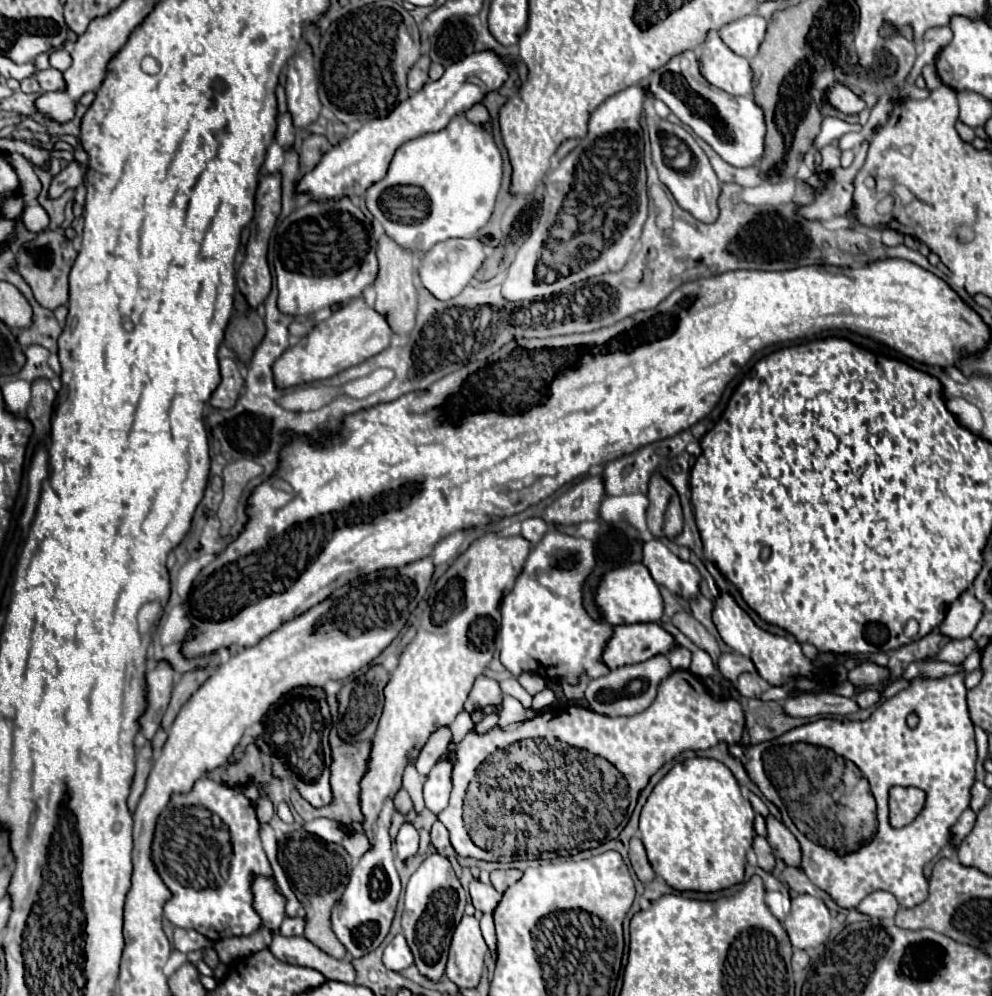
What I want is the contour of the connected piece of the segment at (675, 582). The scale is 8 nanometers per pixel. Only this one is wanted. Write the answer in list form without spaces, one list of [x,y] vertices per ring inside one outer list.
[[[652,539],[644,543],[642,563],[648,567],[650,575],[658,585],[664,585],[666,589],[684,597],[686,601],[696,599],[700,591],[698,569],[692,563],[682,561],[678,555],[674,555],[664,541]]]

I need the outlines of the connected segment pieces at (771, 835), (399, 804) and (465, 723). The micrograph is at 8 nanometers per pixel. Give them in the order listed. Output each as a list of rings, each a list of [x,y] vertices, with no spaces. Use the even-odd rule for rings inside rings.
[[[774,815],[766,817],[766,829],[768,829],[766,839],[774,851],[774,857],[782,859],[786,865],[798,867],[800,865],[800,845],[796,837]]]
[[[404,787],[396,793],[396,797],[394,797],[394,805],[396,805],[396,811],[400,811],[402,815],[408,815],[410,809],[414,807],[414,805],[412,805],[412,799],[410,799],[410,795],[406,793]]]
[[[462,711],[462,713],[458,713],[458,717],[452,721],[452,725],[450,725],[450,731],[452,731],[452,741],[460,741],[470,729],[474,727],[474,723],[472,723],[472,719],[470,719],[470,715],[466,713],[466,711]]]

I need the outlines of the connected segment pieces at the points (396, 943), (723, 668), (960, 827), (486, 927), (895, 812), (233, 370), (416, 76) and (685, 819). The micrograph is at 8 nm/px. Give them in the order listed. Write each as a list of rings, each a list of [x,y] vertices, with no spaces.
[[[398,933],[398,935],[394,937],[394,941],[384,949],[384,957],[382,957],[382,961],[384,961],[386,969],[390,969],[390,971],[398,971],[398,973],[414,963],[412,953],[410,953],[410,949],[408,949],[406,939],[404,939],[402,933]]]
[[[722,653],[718,657],[718,673],[724,679],[728,679],[728,681],[734,683],[738,679],[738,675],[744,673],[744,671],[756,673],[754,663],[750,659],[746,659],[744,655],[740,655],[740,653]]]
[[[966,809],[966,811],[960,815],[956,827],[952,827],[952,835],[954,835],[952,843],[954,843],[954,845],[958,845],[958,843],[972,831],[974,821],[976,821],[976,813],[974,813],[972,809]]]
[[[490,913],[482,915],[482,919],[480,919],[480,931],[484,933],[484,941],[490,947],[492,955],[496,957],[496,935],[494,935],[494,921],[492,921]]]
[[[916,787],[890,789],[890,823],[902,828],[911,823],[925,804],[925,792]]]
[[[220,359],[220,385],[210,397],[210,405],[218,409],[230,409],[236,405],[236,399],[240,395],[240,389],[244,385],[244,379],[238,371],[238,365],[234,359]]]
[[[420,57],[418,61],[416,61],[416,65],[412,67],[412,71],[408,73],[408,87],[410,87],[410,91],[412,93],[416,93],[416,91],[420,91],[426,83],[428,83],[428,67],[430,67],[430,57]]]
[[[694,757],[676,763],[652,789],[640,811],[642,843],[648,851],[648,859],[656,875],[660,875],[670,887],[678,891],[702,891],[714,893],[732,887],[744,879],[746,851],[754,839],[754,809],[748,799],[742,797],[740,787],[732,771],[716,759]]]

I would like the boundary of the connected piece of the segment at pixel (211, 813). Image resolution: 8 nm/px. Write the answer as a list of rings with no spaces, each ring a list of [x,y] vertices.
[[[202,777],[194,783],[190,793],[174,793],[166,809],[158,815],[152,839],[154,867],[172,893],[172,897],[164,903],[164,917],[176,927],[202,933],[210,941],[254,933],[260,927],[260,917],[252,909],[252,877],[272,875],[258,837],[258,829],[260,823],[256,819],[256,803],[246,799],[238,787],[228,787]]]

